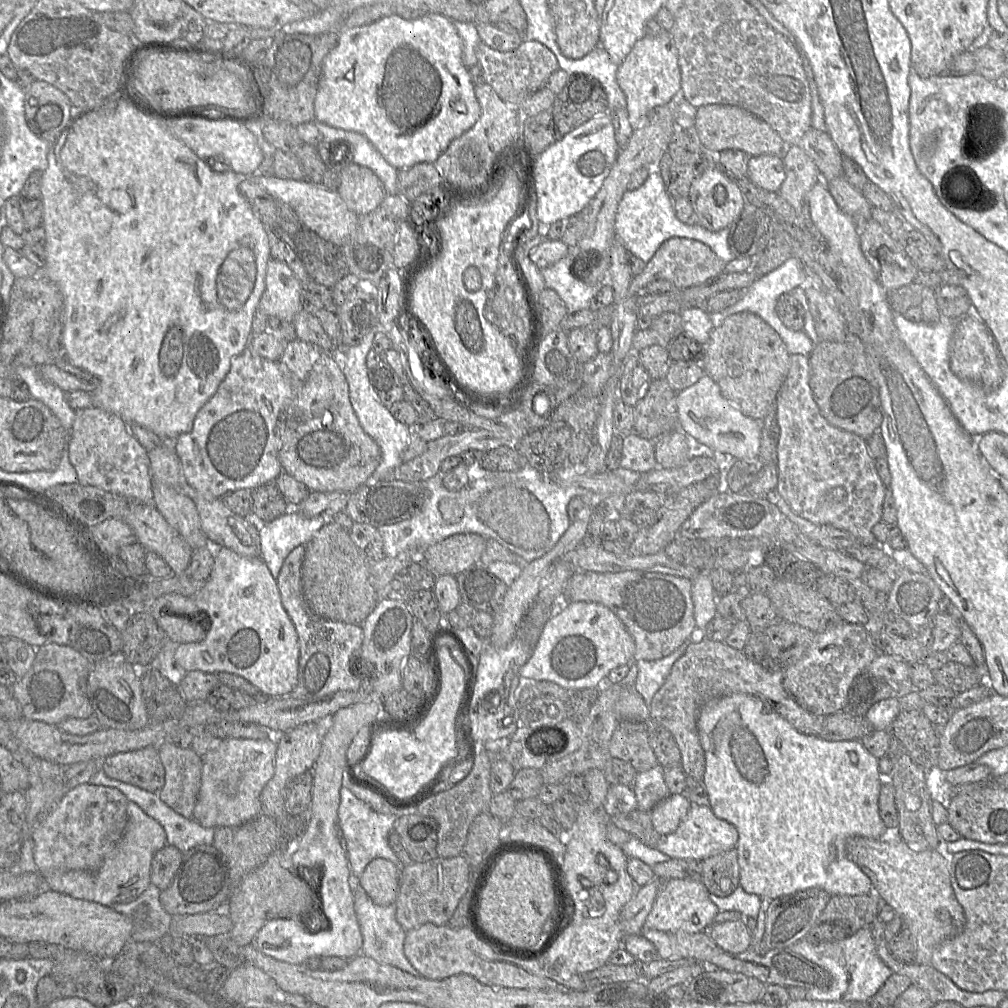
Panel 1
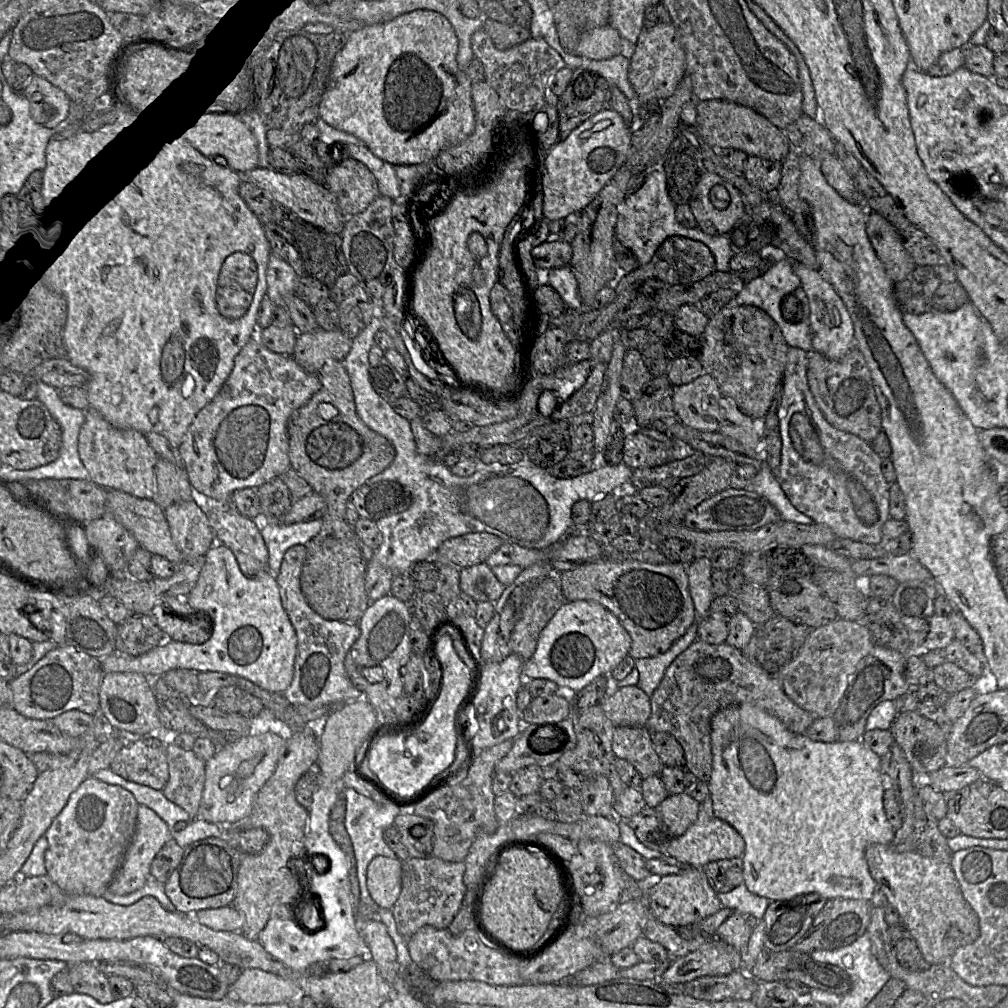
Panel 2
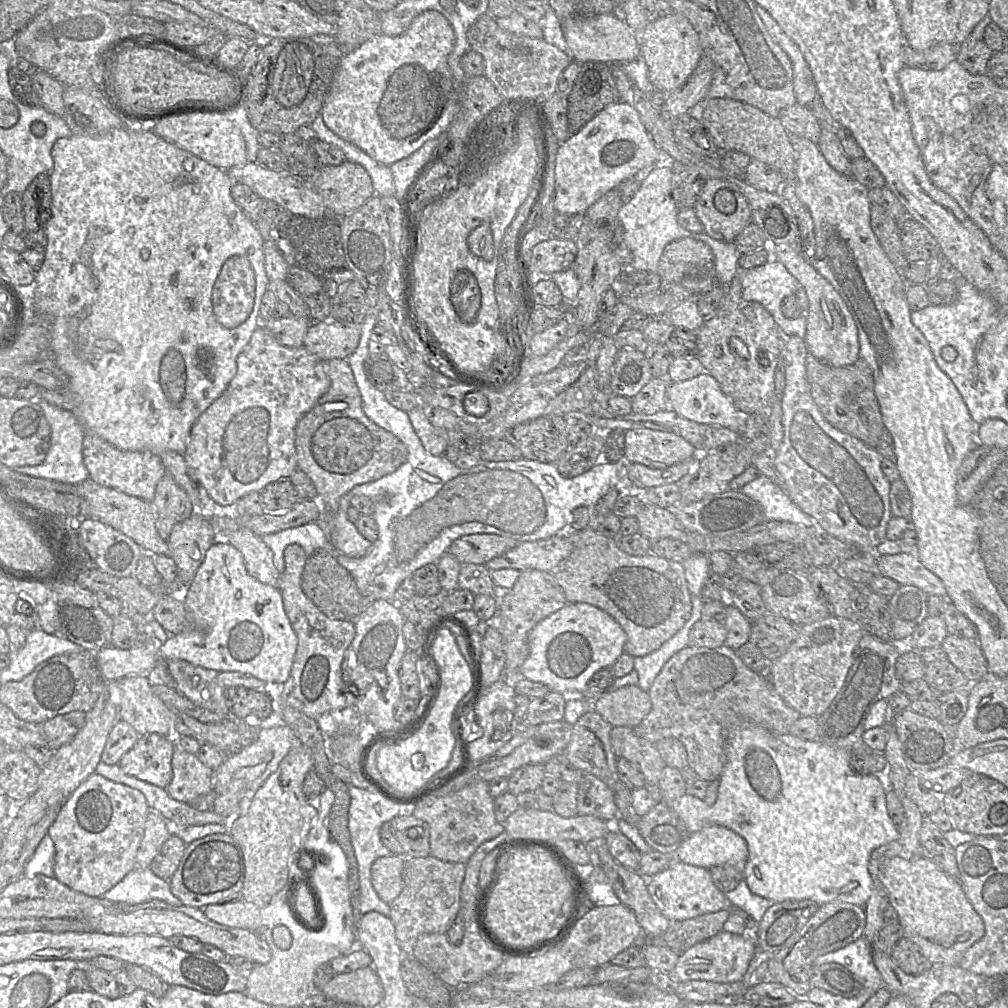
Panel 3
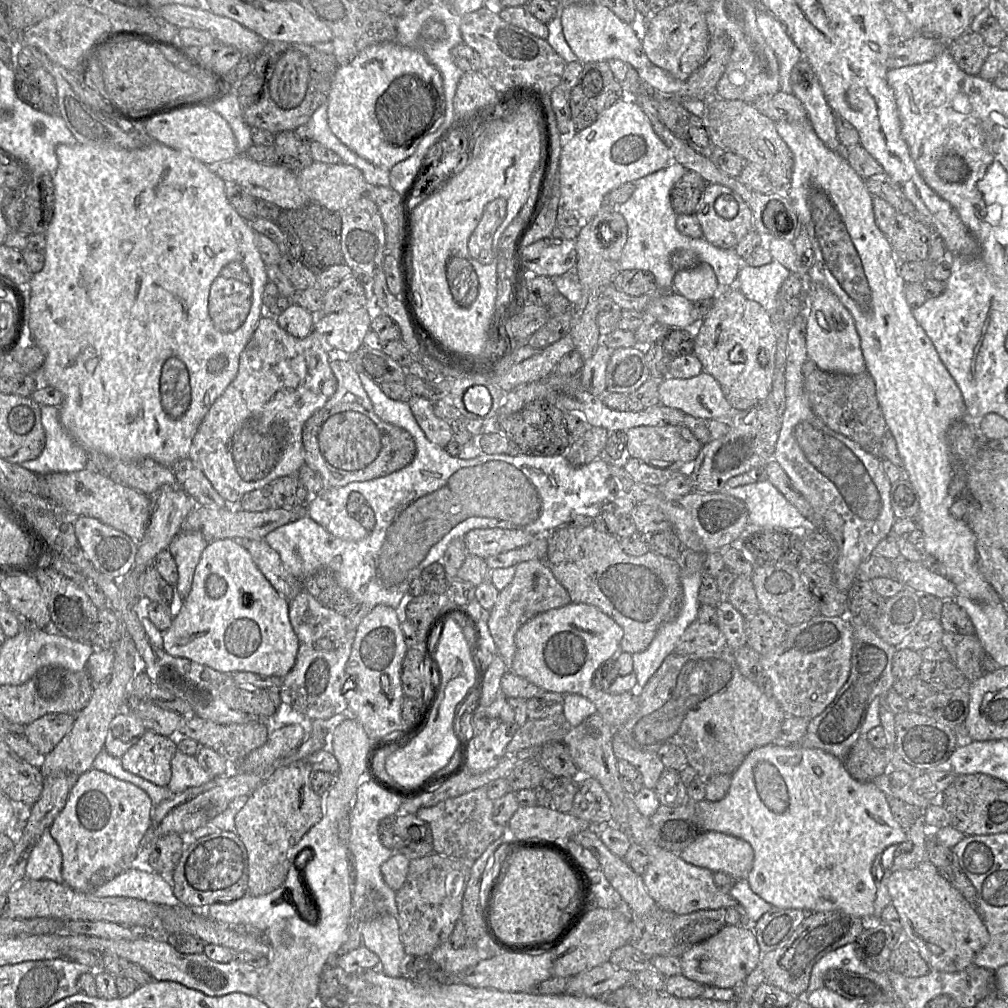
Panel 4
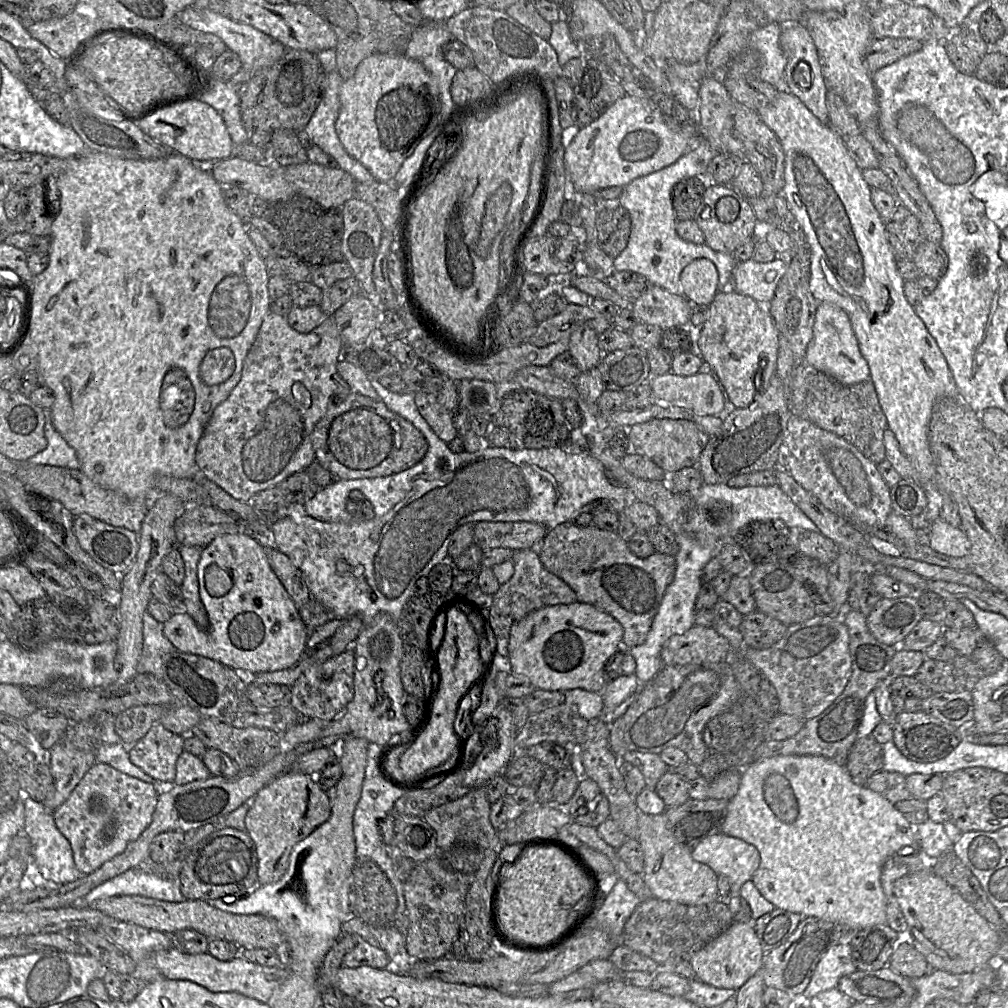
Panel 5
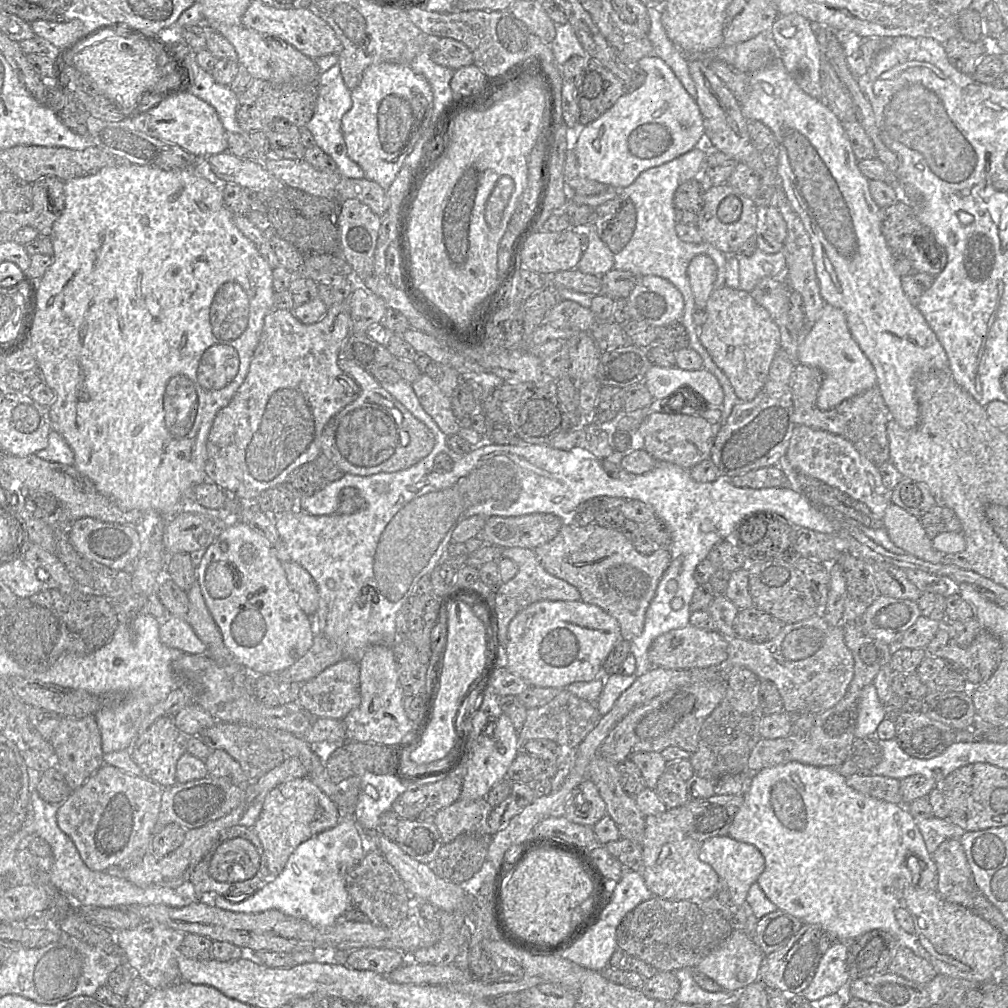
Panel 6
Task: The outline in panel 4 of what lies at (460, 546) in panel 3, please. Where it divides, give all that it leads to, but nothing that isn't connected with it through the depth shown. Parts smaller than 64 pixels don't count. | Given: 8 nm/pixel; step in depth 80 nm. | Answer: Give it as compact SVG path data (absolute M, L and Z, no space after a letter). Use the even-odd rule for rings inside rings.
M501 528L473 529L463 536L467 554L486 559L522 547L537 536L521 530Z

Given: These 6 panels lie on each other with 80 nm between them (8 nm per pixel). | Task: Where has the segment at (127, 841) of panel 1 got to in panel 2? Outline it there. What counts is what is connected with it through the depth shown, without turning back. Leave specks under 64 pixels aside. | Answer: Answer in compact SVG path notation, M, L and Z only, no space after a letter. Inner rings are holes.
M139 804L133 840L107 891L114 895L124 896L142 888L151 874L153 859L170 839L171 833L166 822L149 807Z

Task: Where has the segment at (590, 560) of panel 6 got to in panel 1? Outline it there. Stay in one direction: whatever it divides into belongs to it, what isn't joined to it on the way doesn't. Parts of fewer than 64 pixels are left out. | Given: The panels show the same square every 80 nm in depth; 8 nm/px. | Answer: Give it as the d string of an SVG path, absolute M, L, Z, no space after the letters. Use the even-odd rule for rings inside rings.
M576 571L567 581L563 596L569 602L592 602L609 608L634 640L633 661L658 660L673 653L696 629L692 600L693 580L658 572Z

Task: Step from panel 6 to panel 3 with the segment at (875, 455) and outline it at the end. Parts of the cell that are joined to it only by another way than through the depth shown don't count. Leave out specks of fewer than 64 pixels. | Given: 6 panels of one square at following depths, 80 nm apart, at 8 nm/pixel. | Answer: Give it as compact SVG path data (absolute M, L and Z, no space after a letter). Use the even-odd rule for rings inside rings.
M809 353L806 370L812 396L825 419L838 430L861 440L871 448L876 448L885 426L869 364L860 357L851 365L835 367Z

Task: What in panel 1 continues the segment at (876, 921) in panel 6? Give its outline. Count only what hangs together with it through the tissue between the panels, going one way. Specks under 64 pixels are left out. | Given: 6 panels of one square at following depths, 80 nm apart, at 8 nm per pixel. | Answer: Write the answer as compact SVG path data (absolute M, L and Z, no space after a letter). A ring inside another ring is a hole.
M736 693L708 702L699 713L697 729L706 758L706 770L702 783L707 789L710 799L709 806L714 814L733 824L738 831L739 839L736 850L740 867L740 886L746 892L772 900L813 887L824 889L832 896L857 896L870 893L871 880L855 863L848 859L845 843L852 836L880 839L889 837L890 832L879 815L878 799L884 780L879 771L879 759L870 754L860 740L829 741L819 735L801 733L764 700L745 693ZM686 793L670 794L651 810L655 830L662 836L675 832L687 816L691 805Z

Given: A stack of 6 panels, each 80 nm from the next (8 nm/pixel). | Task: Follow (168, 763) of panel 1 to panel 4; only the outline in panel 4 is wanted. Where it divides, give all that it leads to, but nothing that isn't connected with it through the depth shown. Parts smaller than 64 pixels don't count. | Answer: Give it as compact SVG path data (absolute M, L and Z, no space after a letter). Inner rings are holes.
M177 750L171 760L172 776L167 785L171 793L177 794L190 787L203 785L211 776L200 766L193 755Z

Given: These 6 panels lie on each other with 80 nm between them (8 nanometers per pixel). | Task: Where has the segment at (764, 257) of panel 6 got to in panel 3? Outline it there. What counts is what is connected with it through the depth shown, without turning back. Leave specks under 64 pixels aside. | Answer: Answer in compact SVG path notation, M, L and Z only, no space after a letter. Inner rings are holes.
M770 259L765 264L750 268L740 269L742 271L742 294L747 301L755 301L762 304L773 316L782 332L786 336L798 336L803 339L807 333L807 316L801 315L797 319L786 318L782 312L781 305L785 297L795 294L800 283L794 277L783 263L777 259Z

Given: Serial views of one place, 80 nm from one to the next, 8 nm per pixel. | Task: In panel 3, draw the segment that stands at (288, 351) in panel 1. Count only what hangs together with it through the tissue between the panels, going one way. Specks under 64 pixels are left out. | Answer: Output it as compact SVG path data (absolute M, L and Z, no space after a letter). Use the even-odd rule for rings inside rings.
M311 322L303 347L326 362L334 358L347 359L356 350L361 334L361 324L344 325L340 322Z

